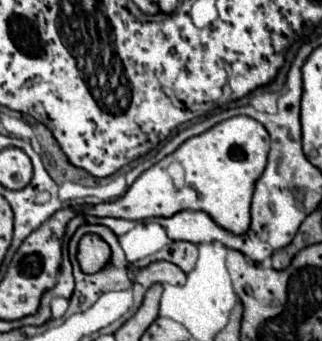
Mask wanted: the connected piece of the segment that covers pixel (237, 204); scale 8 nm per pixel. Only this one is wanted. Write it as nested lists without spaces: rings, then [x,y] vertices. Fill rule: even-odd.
[[[252,117],[226,119],[206,133],[190,137],[172,155],[164,157],[148,171],[144,171],[120,199],[96,205],[94,215],[142,221],[150,217],[174,217],[176,213],[190,209],[204,211],[218,227],[234,235],[242,235],[250,225],[250,203],[256,181],[264,173],[268,151],[270,137],[264,125],[260,125]],[[172,161],[180,161],[186,171],[182,189],[174,187],[166,171]]]

